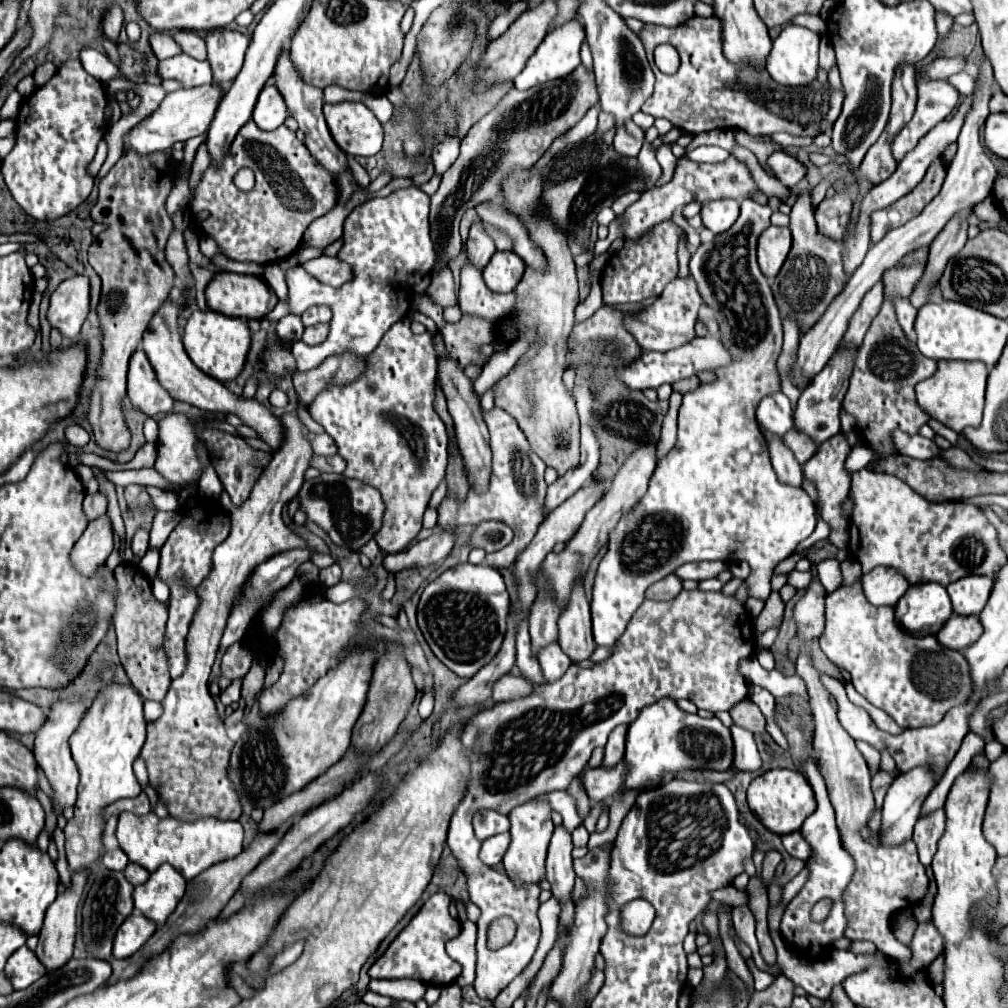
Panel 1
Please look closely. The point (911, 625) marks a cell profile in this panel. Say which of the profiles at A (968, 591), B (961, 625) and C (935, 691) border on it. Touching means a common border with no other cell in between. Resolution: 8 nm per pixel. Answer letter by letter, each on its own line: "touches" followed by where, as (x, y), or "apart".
A: touches (950, 600)
B: touches (943, 625)
C: touches (908, 631)

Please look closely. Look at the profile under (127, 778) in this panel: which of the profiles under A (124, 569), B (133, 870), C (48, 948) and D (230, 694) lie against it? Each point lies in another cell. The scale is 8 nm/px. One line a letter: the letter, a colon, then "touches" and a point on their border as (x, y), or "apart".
A: touches (137, 691)
B: apart
C: touches (81, 869)
D: apart

